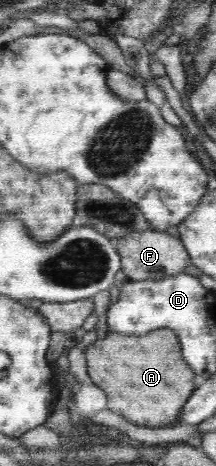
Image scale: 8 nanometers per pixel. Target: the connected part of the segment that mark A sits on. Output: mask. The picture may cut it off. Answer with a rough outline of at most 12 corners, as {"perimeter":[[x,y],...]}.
{"perimeter":[[108,332],[86,347],[108,409],[173,425],[196,390],[177,335]]}

